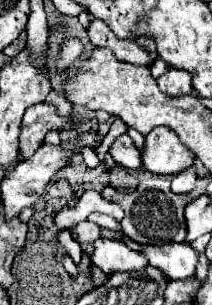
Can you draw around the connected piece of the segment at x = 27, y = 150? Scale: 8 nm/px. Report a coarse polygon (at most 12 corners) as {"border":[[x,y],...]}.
{"border":[[52,103],[24,113],[20,151],[28,159],[48,131],[88,123],[84,115],[58,115]]}

